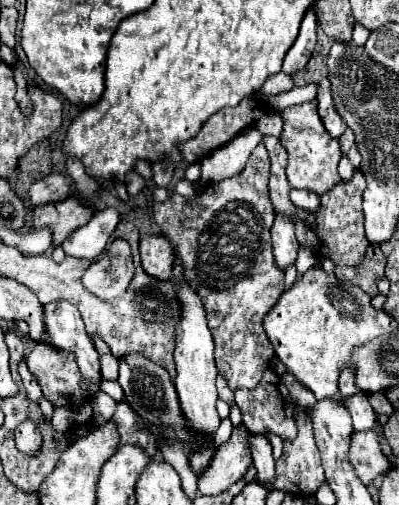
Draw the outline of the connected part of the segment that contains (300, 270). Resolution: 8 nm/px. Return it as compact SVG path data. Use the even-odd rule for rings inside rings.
M299 247L299 257L297 257L297 261L295 261L297 273L299 275L303 275L303 273L305 273L305 269L311 269L315 263L317 263L317 257L313 257L313 255L309 253L309 249Z

